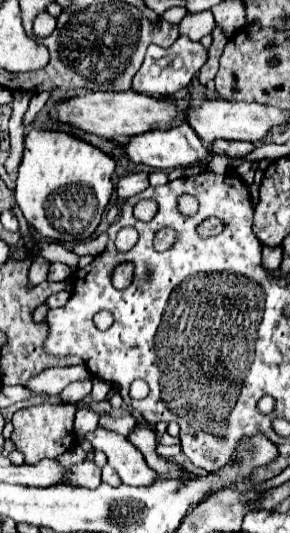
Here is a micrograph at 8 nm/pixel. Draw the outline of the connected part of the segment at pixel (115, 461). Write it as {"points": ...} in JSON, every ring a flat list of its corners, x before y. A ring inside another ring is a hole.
{"points":[[98,426,93,432,86,434,86,440,92,442,94,450,102,450,108,458,108,464,118,472,124,484,144,486,156,478,156,472,148,468,142,454,130,440,114,430]]}

